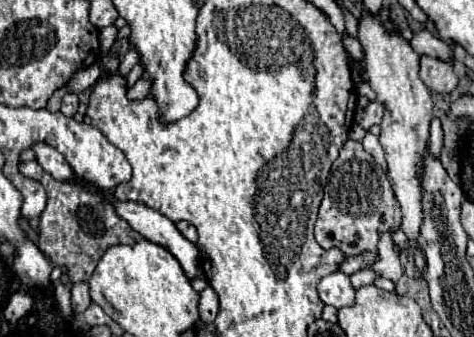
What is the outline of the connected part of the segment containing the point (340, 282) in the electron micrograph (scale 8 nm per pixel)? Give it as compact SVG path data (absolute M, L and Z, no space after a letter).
M331 273L323 277L317 285L317 293L325 305L333 305L337 309L351 305L355 299L355 289L345 273Z

